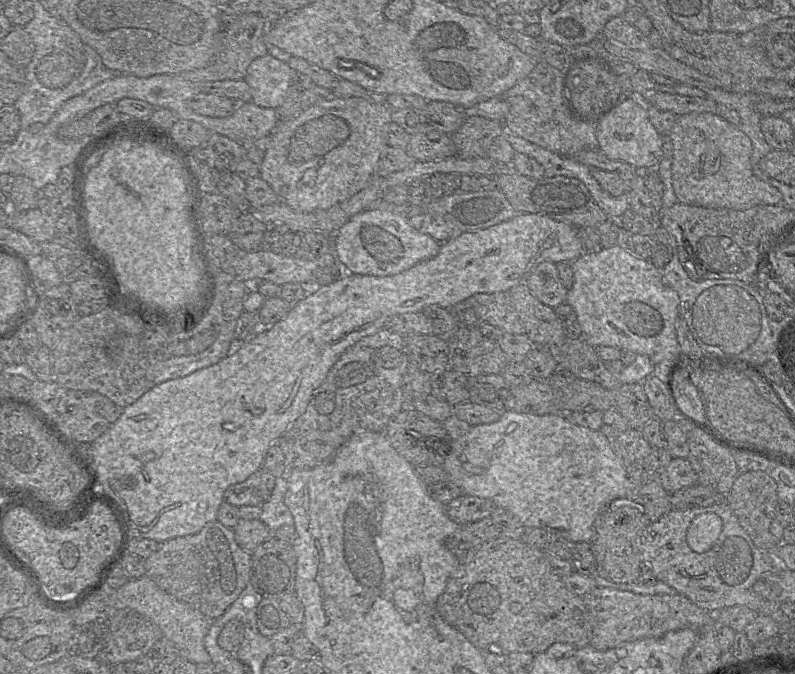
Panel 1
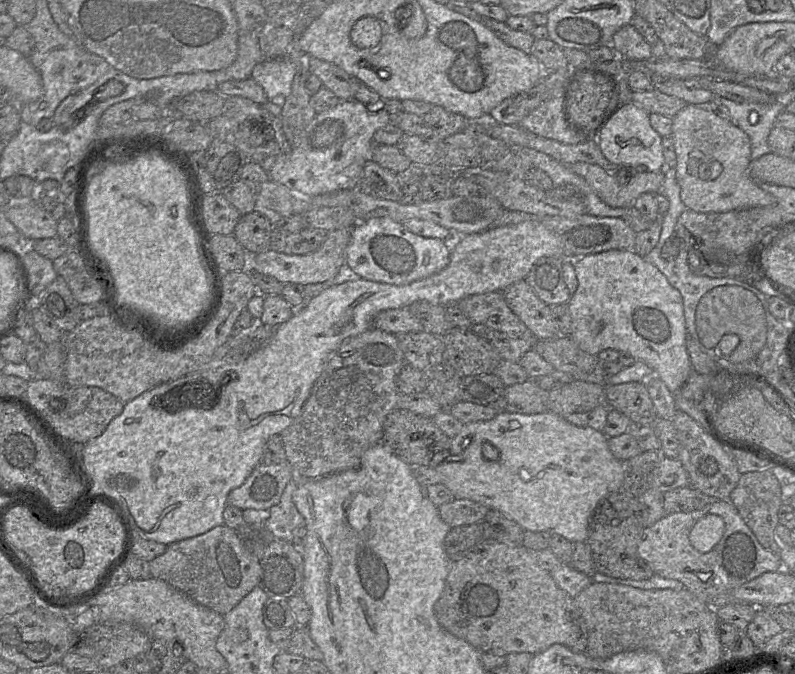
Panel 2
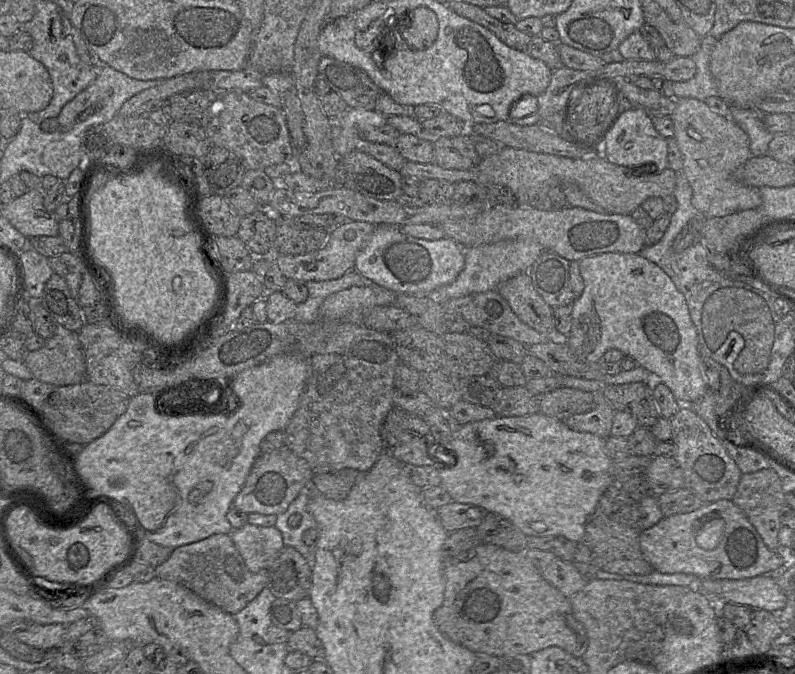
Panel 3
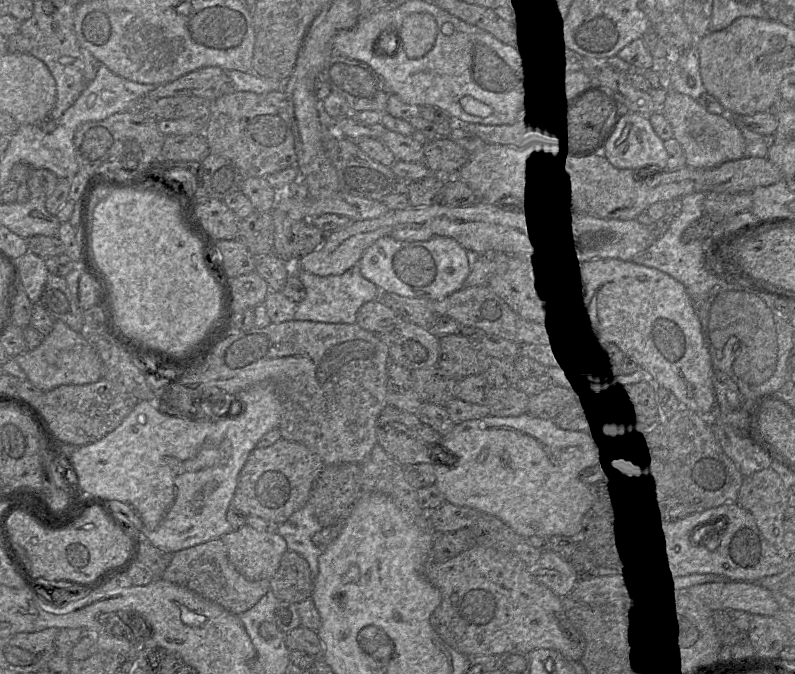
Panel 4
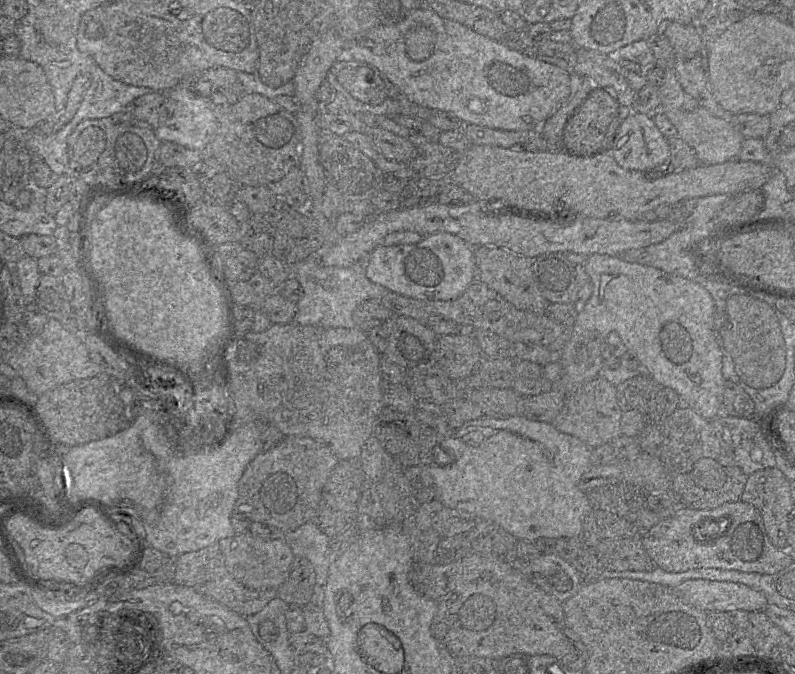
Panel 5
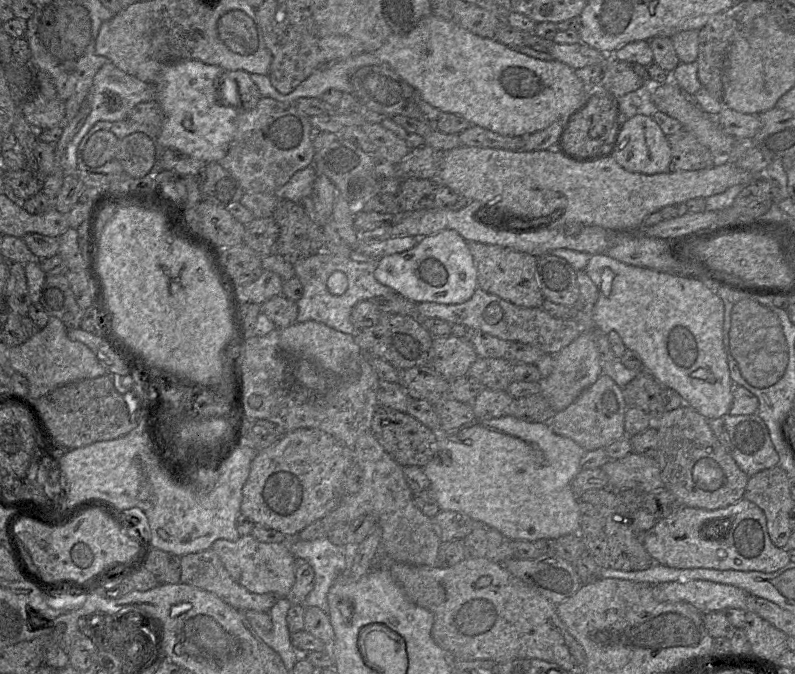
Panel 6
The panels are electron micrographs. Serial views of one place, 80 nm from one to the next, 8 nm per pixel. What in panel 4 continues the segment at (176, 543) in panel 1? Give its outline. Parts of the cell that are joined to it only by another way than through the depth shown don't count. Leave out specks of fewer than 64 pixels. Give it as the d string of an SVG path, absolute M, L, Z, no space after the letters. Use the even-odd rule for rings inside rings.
M221 538L173 553L161 578L219 604L234 615L240 615L252 608L270 590L270 579L250 581L234 568Z

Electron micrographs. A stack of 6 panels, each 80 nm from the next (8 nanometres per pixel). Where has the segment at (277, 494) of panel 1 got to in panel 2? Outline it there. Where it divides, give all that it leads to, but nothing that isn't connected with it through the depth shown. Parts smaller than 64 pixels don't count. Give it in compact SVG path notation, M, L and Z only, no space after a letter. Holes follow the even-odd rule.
M294 475L285 487L278 504L269 509L270 516L265 522L265 529L275 539L292 542L292 531L304 526L304 519L293 503L292 496L298 483L302 481Z

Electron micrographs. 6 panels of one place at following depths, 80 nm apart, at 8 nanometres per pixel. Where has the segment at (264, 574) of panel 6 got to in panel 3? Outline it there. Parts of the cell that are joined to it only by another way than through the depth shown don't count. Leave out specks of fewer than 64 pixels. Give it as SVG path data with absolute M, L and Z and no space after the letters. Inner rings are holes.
M246 523L234 529L231 538L251 572L268 569L284 547L281 532L275 527L263 527Z

